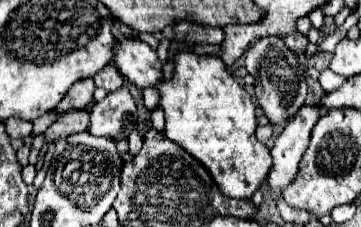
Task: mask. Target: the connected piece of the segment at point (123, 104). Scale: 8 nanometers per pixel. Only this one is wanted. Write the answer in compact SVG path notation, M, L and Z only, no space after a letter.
M123 86L121 90L109 92L101 102L91 106L91 124L93 134L111 136L113 140L127 138L135 128L137 106L131 92Z

